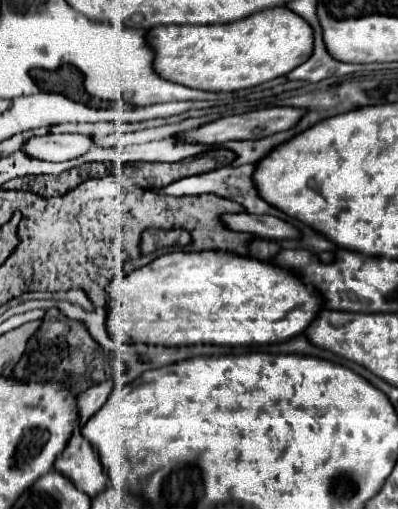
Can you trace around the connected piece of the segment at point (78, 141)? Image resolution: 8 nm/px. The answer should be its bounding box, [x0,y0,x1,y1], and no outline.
[24,134,96,162]

